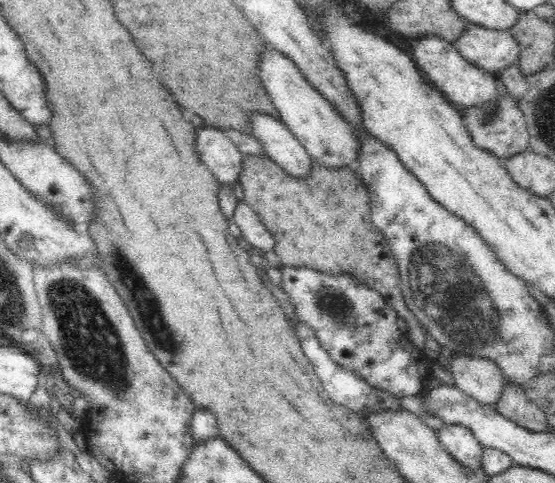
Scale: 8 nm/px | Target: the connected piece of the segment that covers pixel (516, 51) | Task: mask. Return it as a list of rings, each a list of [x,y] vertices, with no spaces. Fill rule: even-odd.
[[[471,23],[453,44],[465,61],[489,73],[497,74],[520,58],[521,46],[506,29],[485,29]]]

